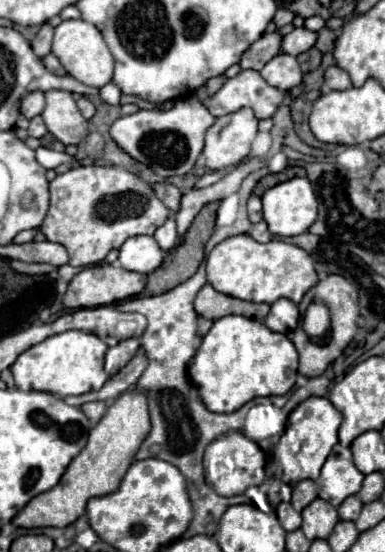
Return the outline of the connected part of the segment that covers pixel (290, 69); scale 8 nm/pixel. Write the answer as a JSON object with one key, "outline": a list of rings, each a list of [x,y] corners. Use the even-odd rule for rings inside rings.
{"outline":[[[277,54],[275,58],[271,58],[263,66],[261,76],[267,84],[271,84],[283,92],[299,86],[303,80],[303,72],[299,68],[297,58],[289,56],[289,54]]]}

